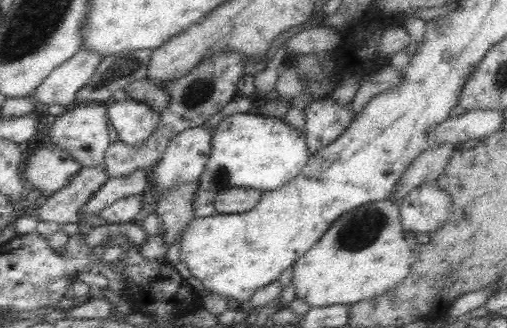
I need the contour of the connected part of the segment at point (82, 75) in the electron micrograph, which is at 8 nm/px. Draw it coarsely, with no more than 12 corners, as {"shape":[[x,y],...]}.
{"shape":[[78,51],[25,98],[38,106],[75,104],[101,60]]}

